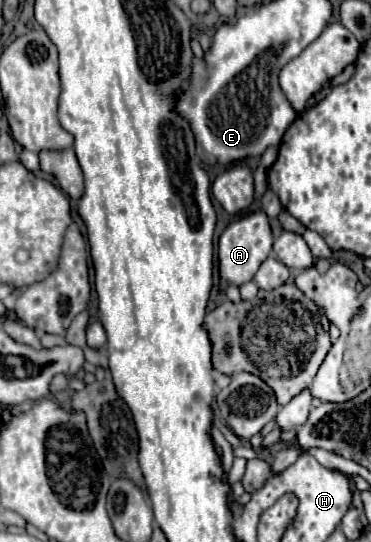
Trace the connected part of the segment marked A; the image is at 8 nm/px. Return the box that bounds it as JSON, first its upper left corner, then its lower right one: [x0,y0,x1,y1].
[219,211,273,285]

